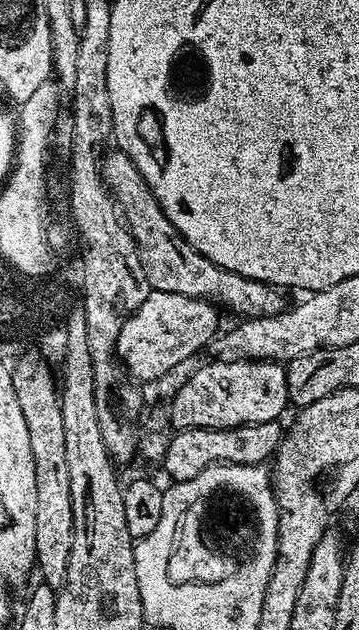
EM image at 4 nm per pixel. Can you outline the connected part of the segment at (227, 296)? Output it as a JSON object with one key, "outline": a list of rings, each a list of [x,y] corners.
{"outline":[[[113,149],[102,158],[101,180],[109,189],[114,203],[117,204],[123,222],[128,227],[131,237],[139,253],[139,265],[143,265],[143,273],[147,277],[150,288],[163,293],[179,293],[183,297],[207,299],[214,304],[234,311],[237,317],[254,319],[255,317],[271,317],[286,310],[287,302],[282,288],[271,283],[255,281],[243,277],[239,273],[231,273],[215,261],[207,261],[203,253],[199,253],[171,225],[167,213],[159,205],[155,193],[151,193],[151,185],[143,181],[143,173],[120,149]]]}

